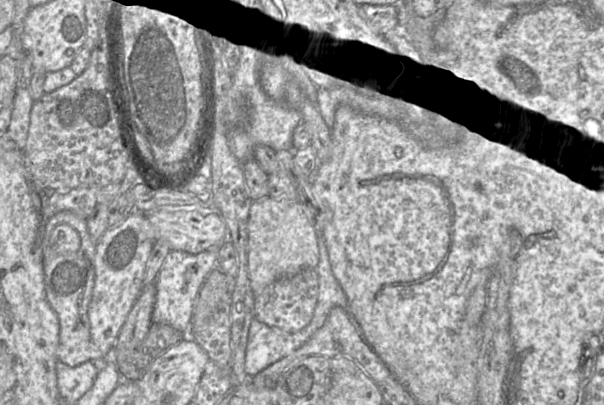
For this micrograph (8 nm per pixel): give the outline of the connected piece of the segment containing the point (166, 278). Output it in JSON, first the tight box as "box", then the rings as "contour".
{"box":[151,248,218,338],"contour":[[[210,248],[200,253],[189,253],[181,250],[169,252],[154,282],[156,300],[151,316],[152,323],[170,325],[183,333],[183,338],[189,337],[193,307],[206,277],[217,265],[218,249]]]}

